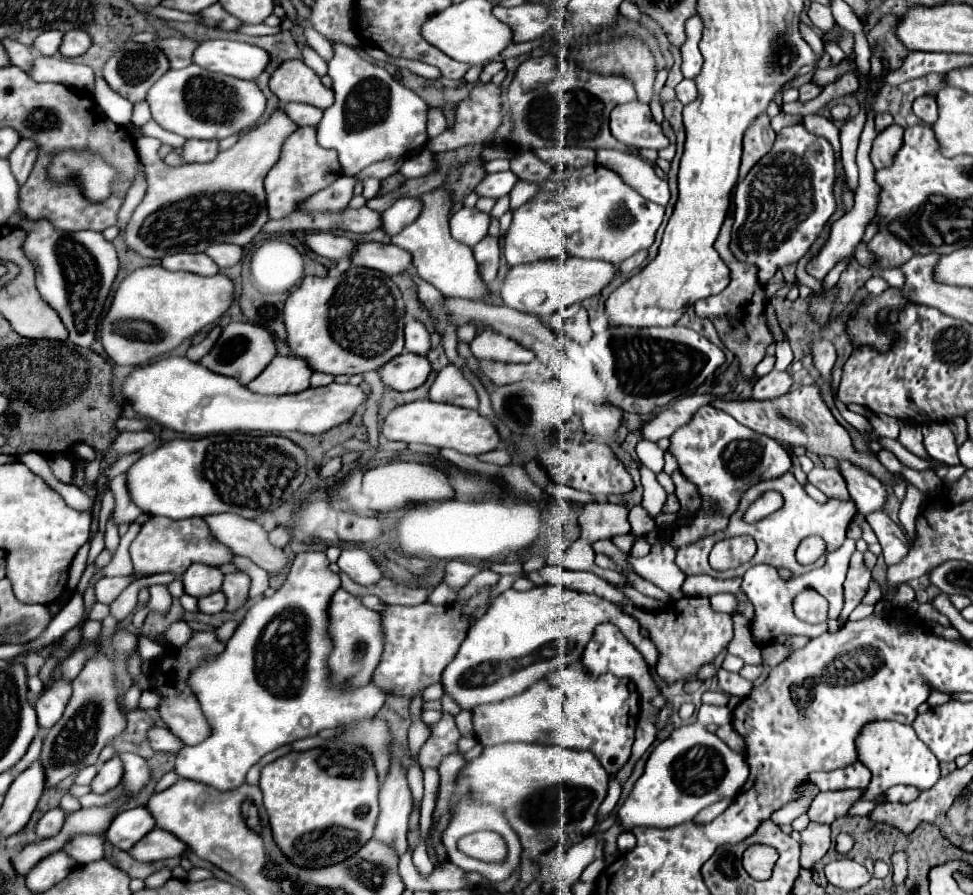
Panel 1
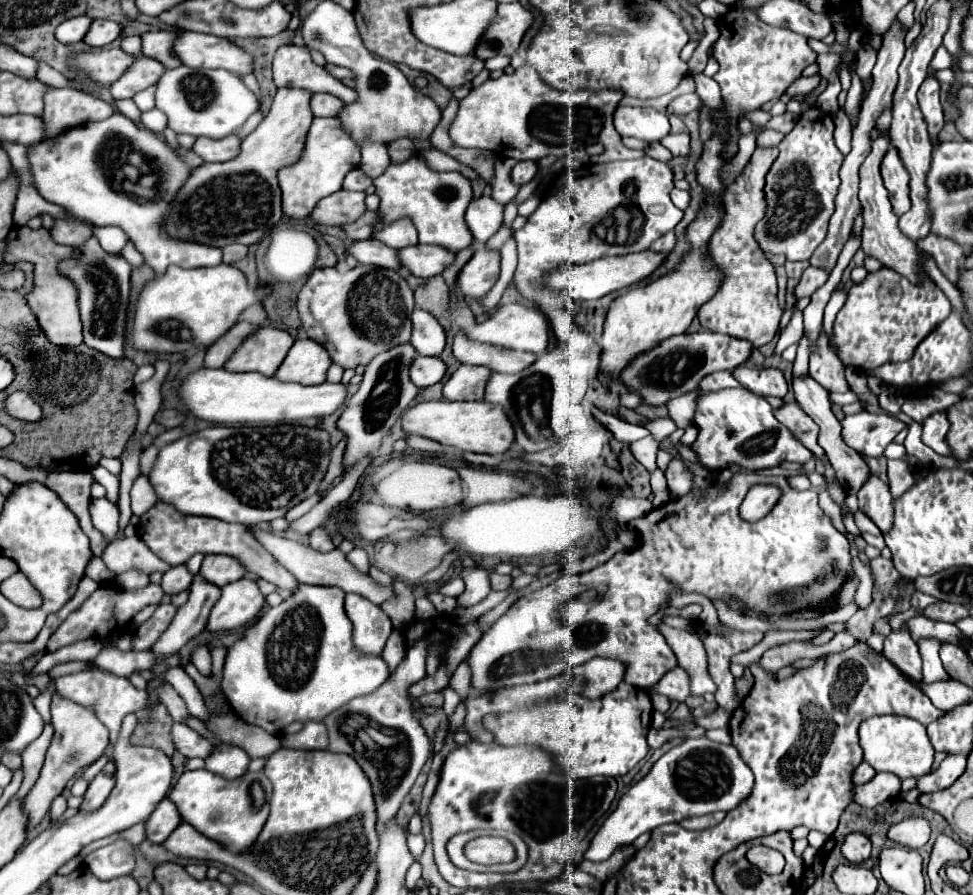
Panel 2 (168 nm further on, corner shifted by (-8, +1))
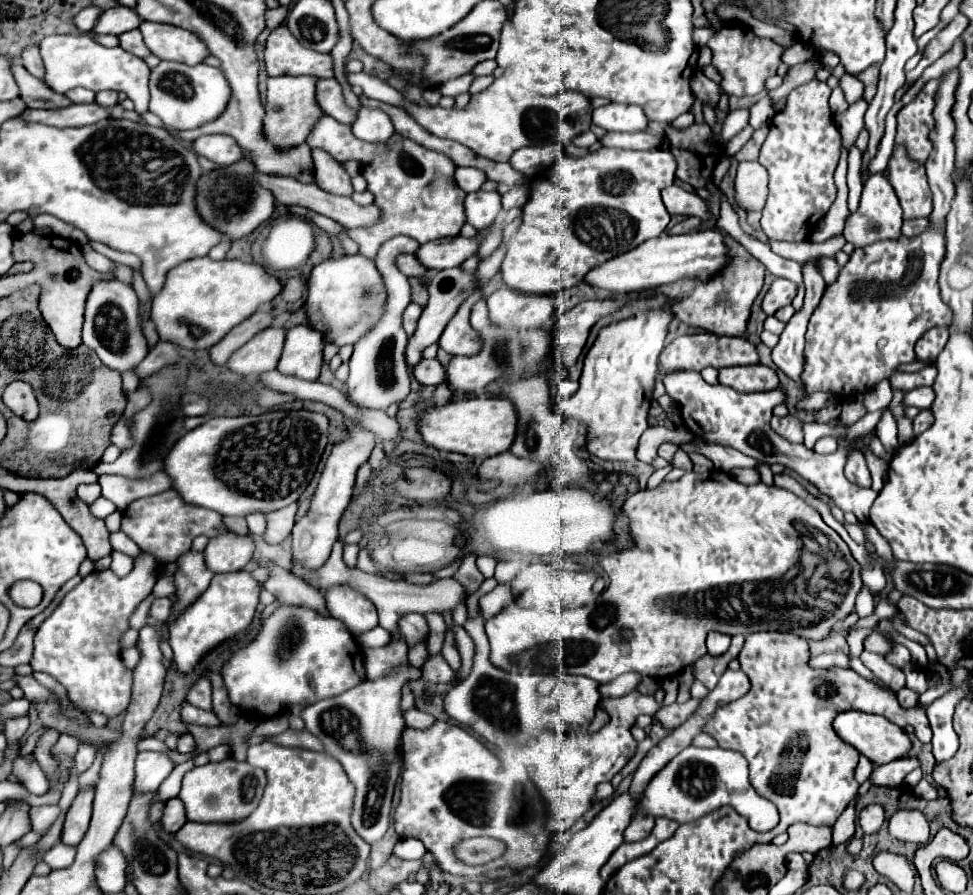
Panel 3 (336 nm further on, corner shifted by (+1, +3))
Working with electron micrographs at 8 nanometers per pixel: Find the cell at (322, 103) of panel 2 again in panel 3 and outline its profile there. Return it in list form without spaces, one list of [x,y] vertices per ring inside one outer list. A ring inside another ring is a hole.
[[[334,77],[318,81],[316,99],[318,99],[318,105],[326,111],[326,115],[334,117],[336,121],[346,123],[346,125],[352,125],[356,121],[356,111],[346,105],[342,85]]]

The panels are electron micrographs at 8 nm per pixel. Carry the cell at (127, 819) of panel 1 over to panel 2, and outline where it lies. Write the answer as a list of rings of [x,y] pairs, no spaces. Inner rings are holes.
[[[165,797],[159,803],[159,807],[155,807],[155,811],[147,817],[147,823],[145,823],[147,841],[163,843],[179,823],[181,823],[181,817],[177,813],[177,807]]]

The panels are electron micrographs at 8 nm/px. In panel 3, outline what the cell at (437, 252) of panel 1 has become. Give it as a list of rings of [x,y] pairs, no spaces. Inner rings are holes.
[[[328,115],[316,123],[306,143],[312,149],[320,147],[328,151],[342,164],[350,160],[360,161],[364,177],[368,181],[368,191],[374,193],[374,203],[382,209],[382,221],[378,225],[350,231],[350,237],[358,243],[362,255],[374,259],[378,247],[396,235],[408,235],[416,239],[420,245],[442,237],[456,237],[462,225],[466,223],[466,193],[456,185],[456,165],[444,153],[426,149],[398,133],[394,133],[384,143],[358,141],[348,125],[342,125]]]

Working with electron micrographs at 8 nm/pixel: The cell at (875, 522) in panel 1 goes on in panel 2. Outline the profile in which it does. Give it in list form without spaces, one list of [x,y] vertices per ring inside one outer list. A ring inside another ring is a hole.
[[[871,475],[857,497],[859,509],[869,515],[881,531],[889,531],[893,523],[893,497],[889,493],[889,485],[883,483],[877,475]]]

